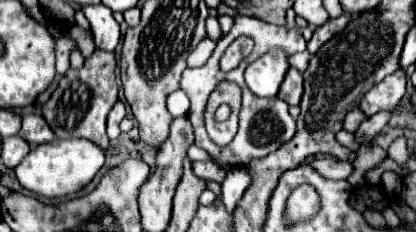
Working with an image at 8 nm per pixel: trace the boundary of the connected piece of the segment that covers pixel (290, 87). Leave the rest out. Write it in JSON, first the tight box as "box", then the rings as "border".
{"box":[278,67,302,105],"border":[[[290,67],[282,85],[280,85],[280,91],[278,91],[278,97],[282,101],[286,101],[288,105],[298,105],[300,103],[300,97],[302,97],[302,75],[298,69]]]}

